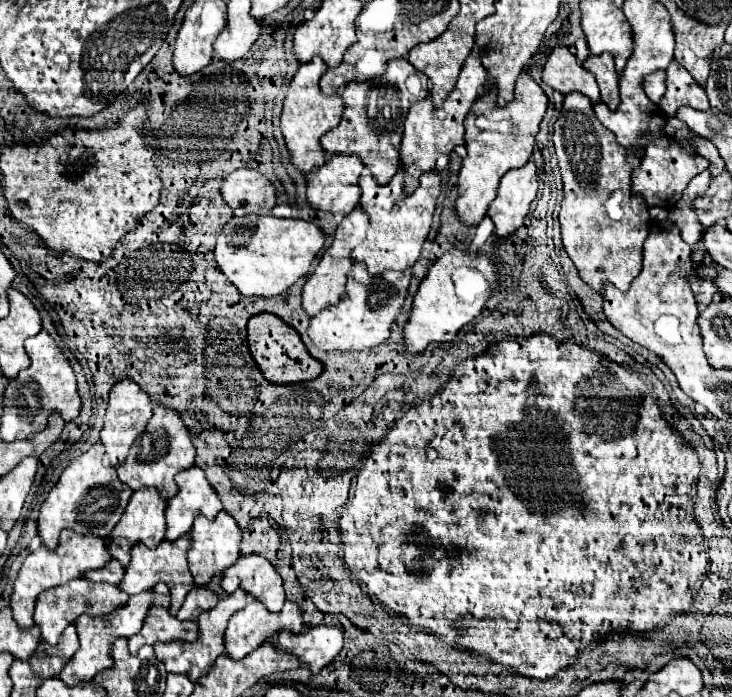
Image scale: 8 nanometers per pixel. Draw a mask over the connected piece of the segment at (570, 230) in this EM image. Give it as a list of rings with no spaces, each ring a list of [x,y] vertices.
[[[569,93],[565,97],[563,109],[565,109],[563,119],[555,121],[553,145],[563,179],[563,201],[559,211],[559,223],[561,223],[565,251],[575,263],[579,277],[597,293],[605,289],[605,283],[613,283],[619,289],[629,289],[633,277],[641,271],[641,251],[643,251],[643,241],[649,235],[649,221],[651,221],[645,201],[643,199],[637,201],[631,191],[631,173],[639,165],[643,151],[623,149],[615,141],[613,133],[597,121],[593,113],[593,103],[583,93]]]

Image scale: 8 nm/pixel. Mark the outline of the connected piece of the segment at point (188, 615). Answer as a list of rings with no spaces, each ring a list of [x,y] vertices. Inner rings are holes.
[[[203,585],[201,589],[193,587],[185,599],[185,603],[181,605],[177,619],[197,619],[197,615],[205,609],[213,609],[219,601],[219,593],[215,593],[213,589],[209,589],[207,585]]]

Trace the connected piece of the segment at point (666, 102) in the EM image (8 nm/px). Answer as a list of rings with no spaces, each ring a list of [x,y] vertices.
[[[677,61],[669,63],[669,67],[665,69],[665,75],[667,75],[665,77],[667,91],[661,97],[659,107],[665,111],[667,117],[673,117],[673,113],[681,105],[689,105],[689,107],[701,109],[701,111],[709,109],[705,91],[693,81],[693,77],[687,69],[681,69],[681,65],[677,65]]]

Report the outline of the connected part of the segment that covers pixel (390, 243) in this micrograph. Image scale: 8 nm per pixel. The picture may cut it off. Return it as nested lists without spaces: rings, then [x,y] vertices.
[[[433,169],[431,173],[421,175],[419,187],[411,195],[405,193],[403,179],[405,179],[405,173],[401,171],[397,171],[387,185],[379,185],[369,171],[363,171],[359,179],[361,205],[371,219],[371,227],[363,243],[351,251],[351,259],[365,261],[371,275],[379,275],[385,269],[403,271],[409,265],[415,265],[421,253],[421,247],[431,231],[433,213],[437,207],[437,199],[441,195],[441,173]]]

